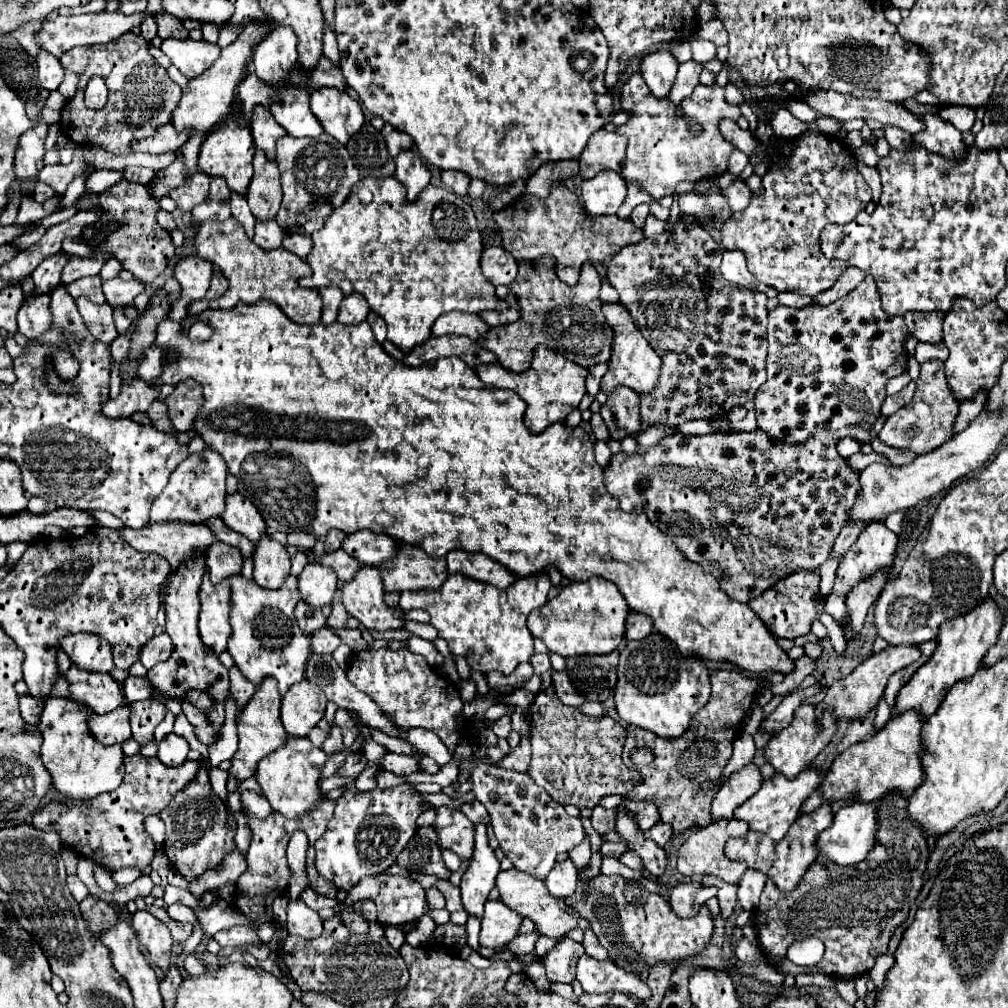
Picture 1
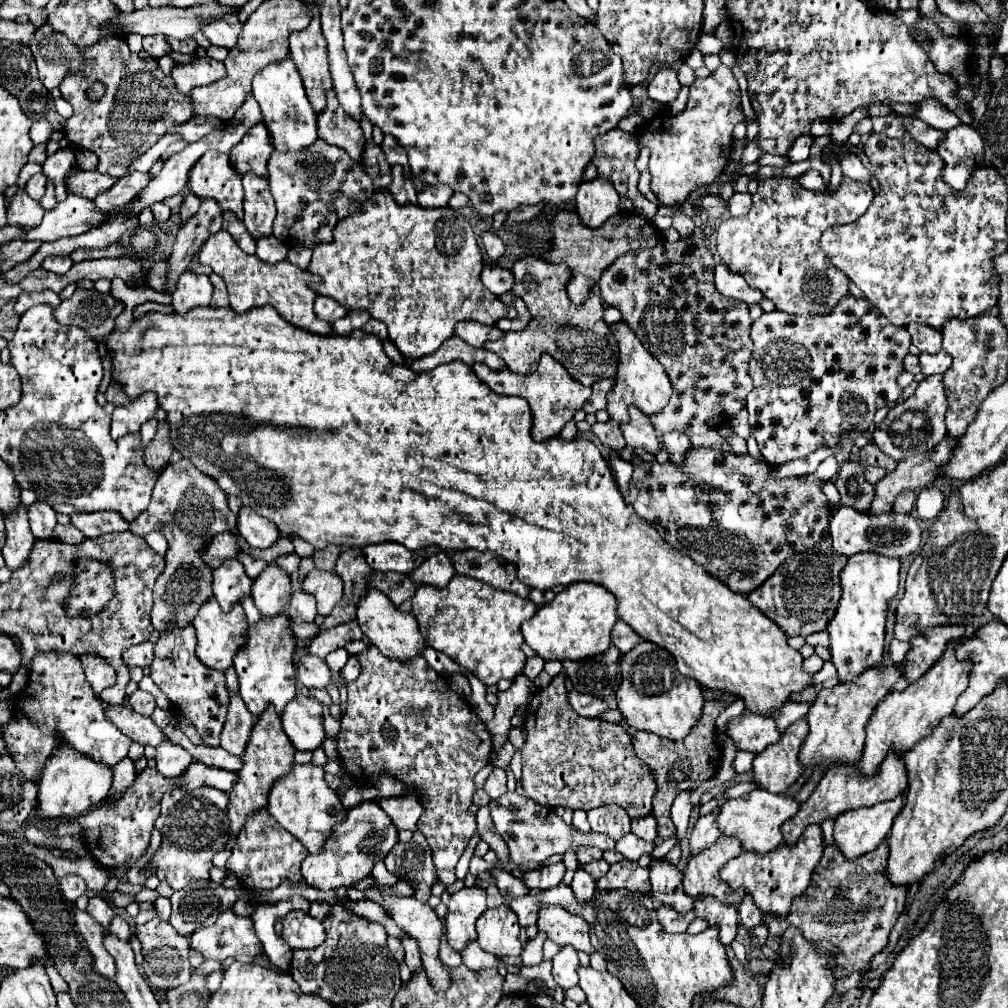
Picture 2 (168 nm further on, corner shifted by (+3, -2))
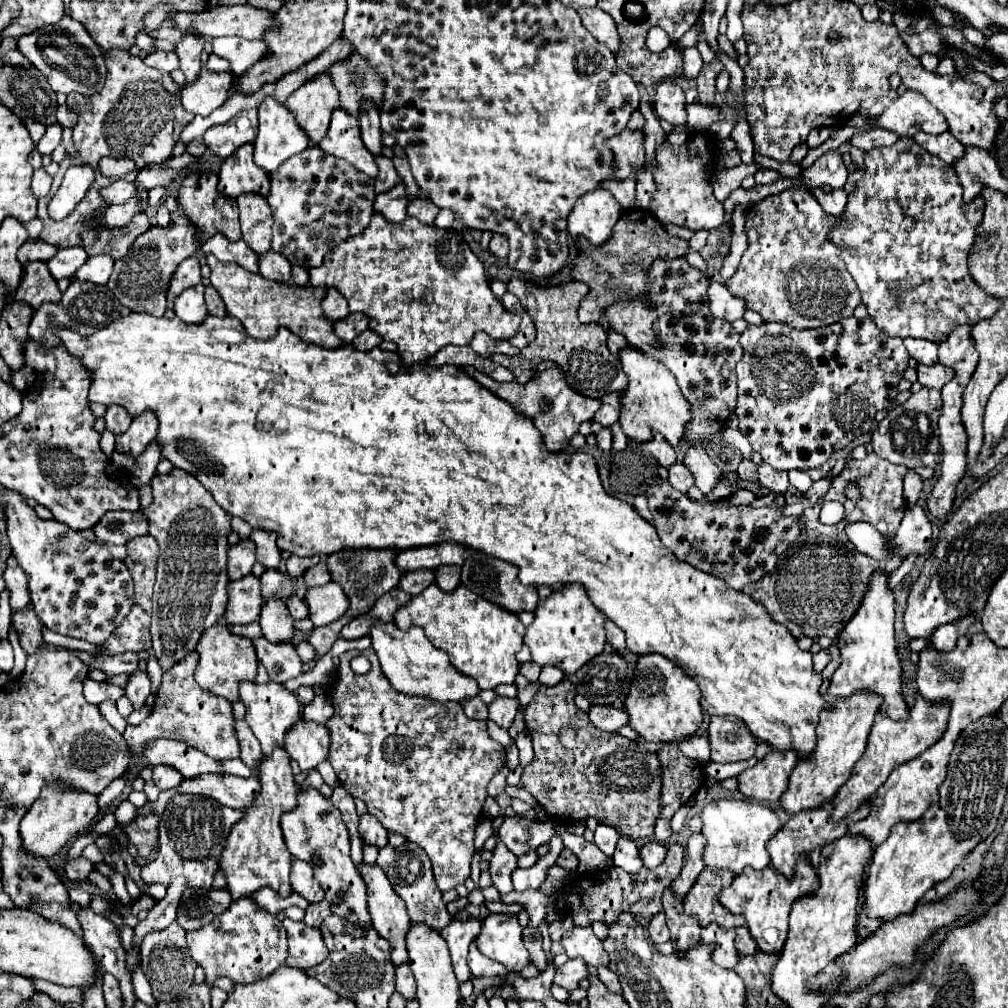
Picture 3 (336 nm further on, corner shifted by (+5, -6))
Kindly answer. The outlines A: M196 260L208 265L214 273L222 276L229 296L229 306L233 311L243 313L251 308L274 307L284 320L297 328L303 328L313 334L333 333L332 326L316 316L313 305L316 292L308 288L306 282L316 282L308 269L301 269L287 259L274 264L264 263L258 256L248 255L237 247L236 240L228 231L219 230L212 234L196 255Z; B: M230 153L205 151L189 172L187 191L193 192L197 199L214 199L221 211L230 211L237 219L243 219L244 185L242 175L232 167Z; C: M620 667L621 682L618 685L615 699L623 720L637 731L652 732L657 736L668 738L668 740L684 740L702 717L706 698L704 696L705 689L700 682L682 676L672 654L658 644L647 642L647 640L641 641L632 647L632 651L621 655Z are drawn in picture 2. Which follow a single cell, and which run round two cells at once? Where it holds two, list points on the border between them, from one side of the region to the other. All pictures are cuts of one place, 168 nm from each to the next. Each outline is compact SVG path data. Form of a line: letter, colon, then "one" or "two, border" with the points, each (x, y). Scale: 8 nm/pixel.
A: one
B: one
C: one

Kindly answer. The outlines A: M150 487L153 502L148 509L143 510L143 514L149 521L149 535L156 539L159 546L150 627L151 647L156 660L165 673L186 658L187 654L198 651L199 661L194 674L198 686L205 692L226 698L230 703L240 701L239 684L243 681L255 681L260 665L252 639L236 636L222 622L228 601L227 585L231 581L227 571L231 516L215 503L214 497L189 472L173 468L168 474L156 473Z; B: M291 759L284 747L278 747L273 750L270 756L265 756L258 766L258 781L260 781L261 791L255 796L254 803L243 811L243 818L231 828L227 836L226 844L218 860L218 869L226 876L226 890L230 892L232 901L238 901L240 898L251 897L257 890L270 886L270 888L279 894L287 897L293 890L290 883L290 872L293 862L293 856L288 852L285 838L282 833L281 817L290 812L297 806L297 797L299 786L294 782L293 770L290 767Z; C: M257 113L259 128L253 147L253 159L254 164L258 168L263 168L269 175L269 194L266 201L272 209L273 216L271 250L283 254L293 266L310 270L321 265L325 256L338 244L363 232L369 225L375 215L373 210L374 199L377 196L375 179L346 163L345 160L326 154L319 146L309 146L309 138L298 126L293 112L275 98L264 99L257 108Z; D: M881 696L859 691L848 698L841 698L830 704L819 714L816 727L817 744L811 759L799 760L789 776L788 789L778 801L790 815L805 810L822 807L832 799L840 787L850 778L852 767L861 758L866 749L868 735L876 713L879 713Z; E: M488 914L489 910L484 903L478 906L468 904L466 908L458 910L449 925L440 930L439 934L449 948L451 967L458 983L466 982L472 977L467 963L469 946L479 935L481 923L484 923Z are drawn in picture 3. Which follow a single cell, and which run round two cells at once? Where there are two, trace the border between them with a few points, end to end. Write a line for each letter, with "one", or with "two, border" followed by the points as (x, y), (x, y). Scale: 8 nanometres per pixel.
A: two, border (221, 622), (219, 621), (211, 625), (201, 635), (195, 650)
B: one
C: two, border (309, 146), (288, 157), (269, 175)
D: one
E: two, border (454, 918), (460, 920), (474, 918), (481, 922)

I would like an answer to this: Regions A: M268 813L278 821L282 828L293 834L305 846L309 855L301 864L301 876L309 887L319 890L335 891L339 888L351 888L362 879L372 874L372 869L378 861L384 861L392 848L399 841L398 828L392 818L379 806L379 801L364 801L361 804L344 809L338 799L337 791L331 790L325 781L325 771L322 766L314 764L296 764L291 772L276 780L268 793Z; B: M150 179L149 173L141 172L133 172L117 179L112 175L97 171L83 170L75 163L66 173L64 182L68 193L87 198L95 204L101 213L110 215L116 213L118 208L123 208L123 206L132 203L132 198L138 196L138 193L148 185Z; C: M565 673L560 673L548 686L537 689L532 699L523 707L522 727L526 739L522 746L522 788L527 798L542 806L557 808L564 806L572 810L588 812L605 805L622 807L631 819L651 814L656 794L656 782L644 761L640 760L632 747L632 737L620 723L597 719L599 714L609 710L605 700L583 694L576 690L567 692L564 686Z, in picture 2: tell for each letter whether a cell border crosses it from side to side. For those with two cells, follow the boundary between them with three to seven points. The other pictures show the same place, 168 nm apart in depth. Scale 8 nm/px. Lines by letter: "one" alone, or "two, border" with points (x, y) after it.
A: two, border (347, 809), (341, 820), (331, 828), (322, 849), (309, 853)
B: two, border (117, 179), (110, 187), (102, 190), (91, 200)
C: two, border (567, 692), (567, 703), (579, 715), (596, 718)

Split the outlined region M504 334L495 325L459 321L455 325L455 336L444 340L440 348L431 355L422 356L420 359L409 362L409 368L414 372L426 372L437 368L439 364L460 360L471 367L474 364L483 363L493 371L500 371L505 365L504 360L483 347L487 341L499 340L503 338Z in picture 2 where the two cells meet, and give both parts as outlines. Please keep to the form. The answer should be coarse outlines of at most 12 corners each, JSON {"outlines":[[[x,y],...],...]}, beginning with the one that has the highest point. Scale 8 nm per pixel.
{"outlines":[[[459,321],[455,335],[474,348],[503,338],[495,325]],[[456,335],[436,352],[413,360],[414,372],[460,360],[471,367],[483,363],[493,371],[505,365],[497,354],[474,348]]]}

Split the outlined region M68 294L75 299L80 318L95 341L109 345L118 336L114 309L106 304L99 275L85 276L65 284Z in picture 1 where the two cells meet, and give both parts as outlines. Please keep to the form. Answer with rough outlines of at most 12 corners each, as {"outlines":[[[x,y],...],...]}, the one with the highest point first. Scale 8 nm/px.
{"outlines":[[[99,275],[78,278],[64,288],[74,299],[106,303]],[[75,299],[80,318],[95,341],[118,336],[114,309]]]}

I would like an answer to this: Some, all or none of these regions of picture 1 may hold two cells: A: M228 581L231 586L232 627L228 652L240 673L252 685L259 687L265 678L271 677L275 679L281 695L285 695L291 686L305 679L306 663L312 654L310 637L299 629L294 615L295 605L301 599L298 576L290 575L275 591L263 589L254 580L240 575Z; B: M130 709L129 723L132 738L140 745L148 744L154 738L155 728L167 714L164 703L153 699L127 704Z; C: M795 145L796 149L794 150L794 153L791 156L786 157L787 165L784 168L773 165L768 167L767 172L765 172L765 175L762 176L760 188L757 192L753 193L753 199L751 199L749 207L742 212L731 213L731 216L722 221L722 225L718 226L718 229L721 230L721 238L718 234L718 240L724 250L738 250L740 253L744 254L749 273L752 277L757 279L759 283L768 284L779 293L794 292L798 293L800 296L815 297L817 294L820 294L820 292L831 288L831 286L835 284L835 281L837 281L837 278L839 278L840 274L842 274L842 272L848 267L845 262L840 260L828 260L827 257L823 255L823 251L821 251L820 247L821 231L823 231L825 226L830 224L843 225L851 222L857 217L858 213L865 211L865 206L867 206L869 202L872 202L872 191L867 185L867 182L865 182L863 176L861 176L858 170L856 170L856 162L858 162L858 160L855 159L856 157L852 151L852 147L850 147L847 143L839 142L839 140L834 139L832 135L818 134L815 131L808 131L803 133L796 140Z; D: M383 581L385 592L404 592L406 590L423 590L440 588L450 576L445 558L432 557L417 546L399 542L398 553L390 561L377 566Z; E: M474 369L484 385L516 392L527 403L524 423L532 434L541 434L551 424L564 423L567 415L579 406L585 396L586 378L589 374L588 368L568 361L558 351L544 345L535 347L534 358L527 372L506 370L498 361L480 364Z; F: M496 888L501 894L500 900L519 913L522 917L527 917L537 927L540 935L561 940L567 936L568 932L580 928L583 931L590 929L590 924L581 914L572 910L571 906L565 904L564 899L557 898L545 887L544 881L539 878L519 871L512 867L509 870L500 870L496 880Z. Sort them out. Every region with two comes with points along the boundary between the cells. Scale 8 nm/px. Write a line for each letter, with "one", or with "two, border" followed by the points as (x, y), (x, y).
A: one
B: one
C: one
D: one
E: one
F: one

